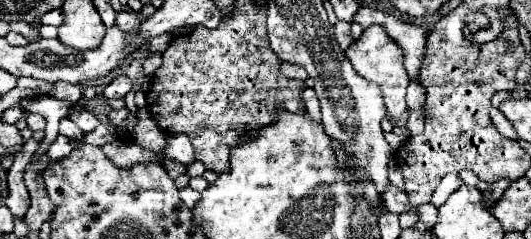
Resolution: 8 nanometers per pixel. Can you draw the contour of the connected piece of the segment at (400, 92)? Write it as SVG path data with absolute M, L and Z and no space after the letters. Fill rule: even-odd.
M371 25L369 29L363 31L363 35L353 43L353 47L349 47L349 51L345 53L347 59L353 63L355 71L377 83L383 91L383 99L385 99L385 107L387 107L387 113L393 117L393 119L401 119L401 115L407 111L407 103L405 103L405 89L409 85L409 75L405 71L405 65L403 65L403 51L397 47L397 43L393 43L393 39L389 39L385 27L379 27L379 25Z

